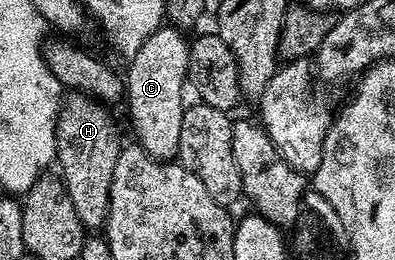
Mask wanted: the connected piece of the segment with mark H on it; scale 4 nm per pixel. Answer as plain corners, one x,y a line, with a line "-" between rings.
70,91
63,96
62,108
58,111
58,122
56,123
56,151
58,156
56,158
57,168
62,168
60,172
61,180
66,186
70,198
72,199
72,205
76,207
76,215
80,215
80,223
82,228
87,231
98,231
106,224
106,217
110,213
110,188
112,187
112,171
116,171
116,159
120,155
120,151
124,148
124,141
118,138
118,129
114,126
114,117
109,113
111,111
105,104
102,104
99,100
95,100
86,93
77,91

